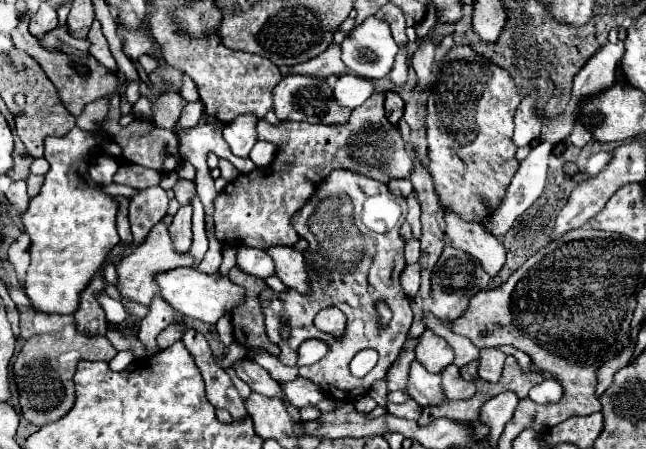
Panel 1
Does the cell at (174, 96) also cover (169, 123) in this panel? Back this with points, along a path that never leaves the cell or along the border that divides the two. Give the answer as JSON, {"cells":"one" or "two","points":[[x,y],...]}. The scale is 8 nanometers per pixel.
{"cells":"one","points":[[174,110]]}

